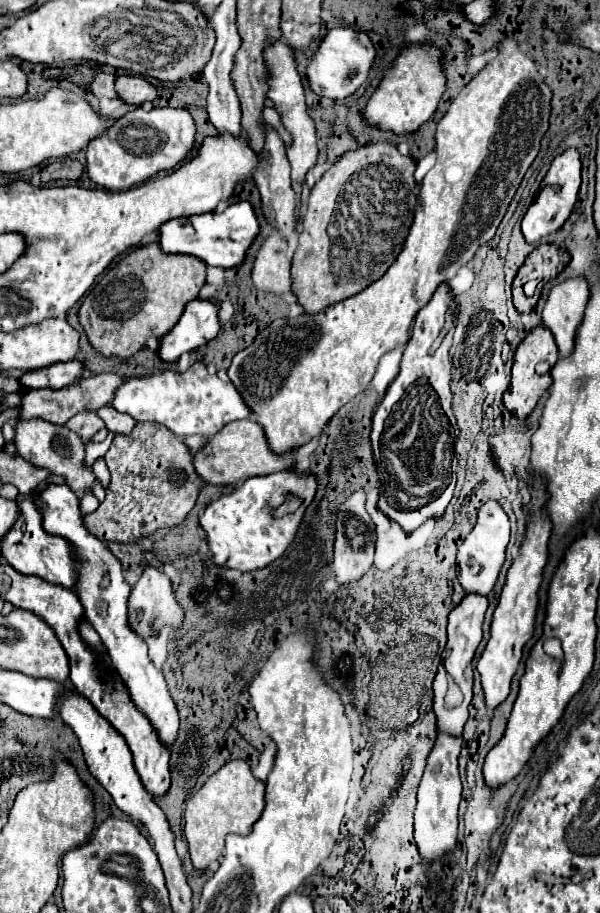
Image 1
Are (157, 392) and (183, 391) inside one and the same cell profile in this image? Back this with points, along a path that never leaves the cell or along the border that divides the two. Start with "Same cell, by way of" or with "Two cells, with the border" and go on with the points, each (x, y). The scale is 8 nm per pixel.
Same cell, by way of (170, 393)

